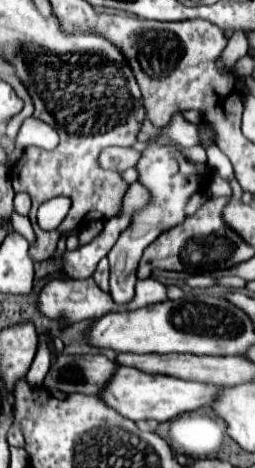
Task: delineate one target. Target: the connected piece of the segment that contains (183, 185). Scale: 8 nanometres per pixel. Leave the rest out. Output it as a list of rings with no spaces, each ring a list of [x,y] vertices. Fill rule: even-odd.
[[[156,138],[148,140],[148,146],[142,150],[140,160],[136,162],[136,170],[138,170],[138,182],[142,186],[146,186],[150,192],[150,202],[144,208],[134,212],[130,226],[120,234],[118,242],[114,244],[114,248],[108,254],[110,294],[118,304],[128,302],[134,296],[134,284],[138,280],[136,268],[142,258],[144,248],[150,246],[162,232],[182,224],[182,220],[186,218],[184,208],[186,208],[190,196],[208,188],[208,180],[210,180],[208,176],[198,174],[196,162],[192,162],[190,158],[186,158],[180,150],[176,150],[172,146],[160,146],[156,142]]]

